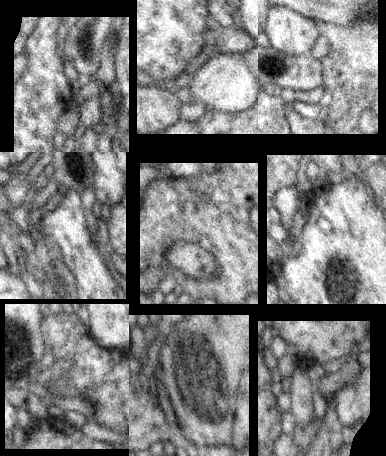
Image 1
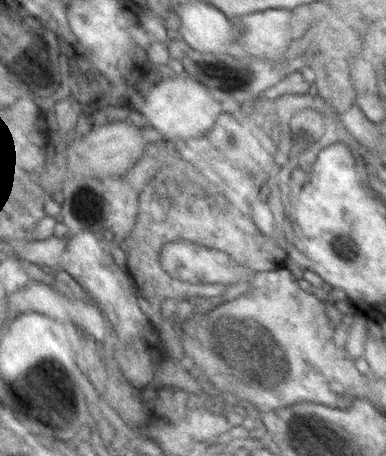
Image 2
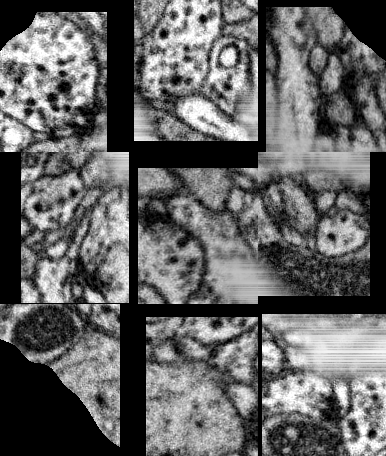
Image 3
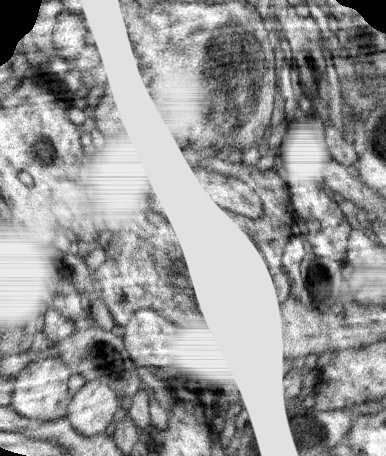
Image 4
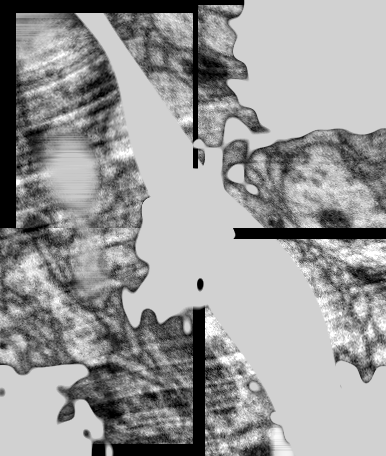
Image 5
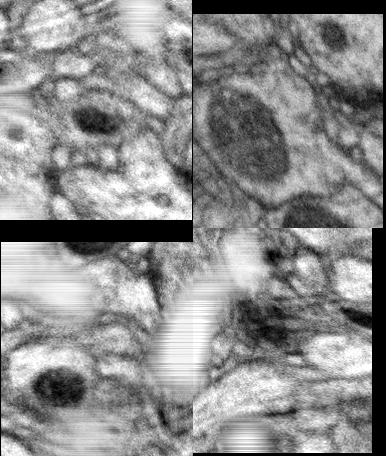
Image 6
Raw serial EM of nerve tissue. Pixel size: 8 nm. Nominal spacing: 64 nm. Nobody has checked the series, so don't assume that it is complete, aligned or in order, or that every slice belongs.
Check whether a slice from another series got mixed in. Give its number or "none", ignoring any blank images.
3

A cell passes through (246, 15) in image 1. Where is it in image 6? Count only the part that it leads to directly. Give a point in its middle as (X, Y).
(359, 282)

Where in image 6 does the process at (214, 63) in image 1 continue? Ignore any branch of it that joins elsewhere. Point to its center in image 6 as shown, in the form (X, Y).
(340, 356)

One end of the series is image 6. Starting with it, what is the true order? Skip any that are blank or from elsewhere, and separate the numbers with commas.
6, 4, 2, 5, 1

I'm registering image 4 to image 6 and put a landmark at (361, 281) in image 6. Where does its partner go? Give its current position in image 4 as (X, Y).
(87, 406)

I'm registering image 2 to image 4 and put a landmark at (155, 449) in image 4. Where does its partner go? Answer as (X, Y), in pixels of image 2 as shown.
(124, 2)

